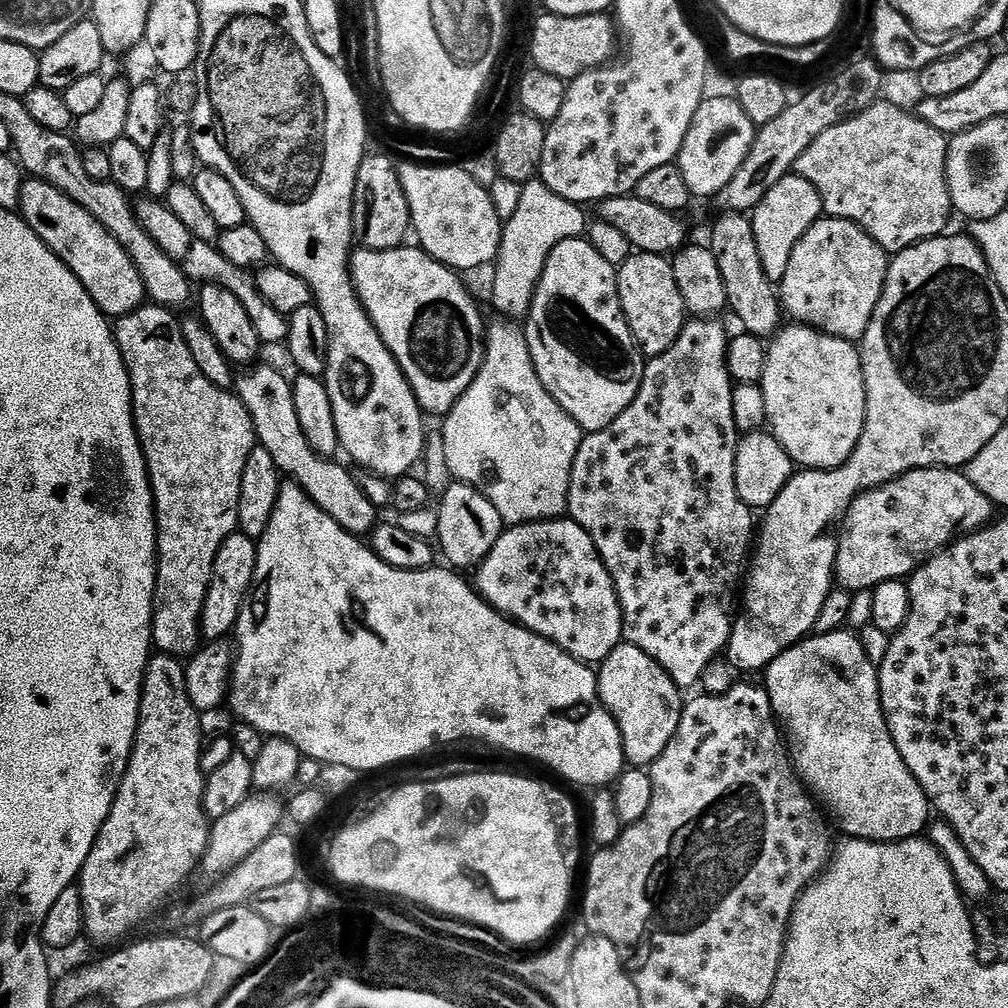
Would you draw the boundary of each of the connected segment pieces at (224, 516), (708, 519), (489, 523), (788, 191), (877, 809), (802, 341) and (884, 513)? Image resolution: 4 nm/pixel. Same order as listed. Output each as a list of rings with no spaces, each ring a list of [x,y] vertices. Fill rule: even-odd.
[[[141,306],[136,311],[119,317],[114,324],[114,335],[132,383],[132,417],[136,419],[136,432],[140,435],[144,461],[148,463],[148,479],[152,482],[152,499],[156,501],[156,597],[152,600],[152,643],[161,653],[177,658],[188,658],[202,644],[200,615],[212,581],[214,562],[218,558],[218,550],[222,550],[222,542],[226,542],[226,538],[230,538],[233,532],[237,531],[238,502],[242,494],[242,470],[246,470],[246,458],[250,458],[258,441],[250,414],[240,397],[231,391],[214,386],[214,382],[210,382],[210,378],[206,378],[202,370],[198,370],[198,362],[194,362],[194,354],[190,354],[190,346],[186,344],[184,325],[179,319],[176,321],[177,313],[163,306],[148,307]]]
[[[692,318],[685,323],[682,334],[674,342],[674,346],[670,350],[666,350],[660,356],[653,356],[644,365],[644,377],[640,383],[638,394],[634,398],[634,402],[630,402],[630,406],[622,413],[619,418],[614,421],[610,426],[606,426],[597,432],[587,433],[581,439],[580,449],[574,458],[574,466],[570,474],[570,486],[568,487],[568,511],[567,515],[578,526],[582,526],[590,534],[590,538],[594,542],[594,546],[598,550],[598,554],[602,558],[602,562],[606,566],[606,570],[612,576],[612,581],[616,587],[616,593],[620,599],[620,609],[624,615],[624,634],[623,639],[629,644],[638,646],[638,650],[645,652],[650,658],[654,658],[654,662],[658,662],[658,666],[662,666],[662,670],[668,672],[668,676],[676,683],[677,688],[687,690],[692,688],[704,676],[704,671],[712,664],[712,659],[716,655],[723,653],[728,645],[732,643],[732,625],[734,623],[734,613],[738,608],[738,593],[742,588],[742,581],[746,576],[746,569],[750,564],[750,553],[754,548],[754,539],[752,540],[752,516],[754,516],[753,509],[745,504],[744,499],[738,494],[736,489],[736,446],[738,443],[738,433],[734,426],[734,402],[732,401],[732,390],[734,381],[732,375],[728,373],[728,345],[730,343],[729,333],[724,333],[724,328],[720,325],[721,321],[716,318]]]
[[[452,482],[444,492],[444,501],[438,505],[438,511],[440,517],[436,536],[445,558],[449,560],[447,563],[456,570],[475,569],[482,563],[506,527],[498,510],[494,510],[492,503],[471,484]]]
[[[799,174],[783,176],[762,198],[757,208],[753,208],[750,219],[754,230],[754,238],[757,239],[758,253],[762,262],[762,270],[772,285],[779,285],[780,280],[786,274],[786,266],[790,266],[790,254],[794,254],[794,246],[821,219],[822,209],[820,195],[806,178]]]
[[[847,631],[824,632],[821,636],[812,634],[801,640],[800,643],[793,644],[792,647],[787,648],[781,656],[774,658],[774,662],[769,664],[766,669],[766,675],[768,675],[766,691],[772,703],[772,710],[776,714],[776,719],[786,733],[792,763],[795,764],[800,779],[810,789],[811,795],[823,805],[827,815],[833,821],[836,819],[840,823],[841,830],[845,832],[843,835],[853,840],[869,840],[875,844],[895,844],[898,840],[910,840],[919,837],[923,833],[920,831],[924,827],[924,831],[929,827],[928,812],[930,813],[930,805],[928,795],[924,793],[922,786],[914,778],[914,774],[910,774],[906,762],[902,762],[902,754],[898,754],[898,746],[894,746],[894,738],[888,729],[888,718],[884,714],[884,707],[880,701],[880,677],[877,665],[868,661],[868,652],[864,649],[863,642],[856,637],[859,635],[855,631]]]
[[[800,322],[791,326],[793,328],[784,328],[771,341],[773,344],[769,343],[766,348],[768,357],[759,385],[766,398],[767,427],[777,442],[784,447],[790,459],[801,469],[836,468],[852,457],[864,429],[868,395],[860,361],[860,349],[853,341],[844,340],[841,336],[831,336],[829,332],[821,332],[818,328],[805,326]]]
[[[919,468],[913,472],[907,472],[906,475],[899,476],[898,479],[892,481],[891,484],[884,484],[880,488],[873,489],[857,497],[855,503],[848,507],[846,523],[843,525],[843,528],[845,527],[844,536],[842,532],[836,549],[835,579],[838,581],[839,587],[841,584],[842,587],[849,588],[849,593],[855,594],[874,590],[878,585],[887,580],[904,580],[905,578],[911,577],[912,573],[915,572],[917,568],[921,568],[922,565],[928,563],[933,556],[945,551],[957,537],[970,536],[974,532],[979,532],[981,529],[989,527],[994,520],[992,511],[994,511],[992,500],[986,498],[986,494],[982,494],[978,490],[978,486],[974,486],[974,482],[970,482],[963,471],[950,468]]]

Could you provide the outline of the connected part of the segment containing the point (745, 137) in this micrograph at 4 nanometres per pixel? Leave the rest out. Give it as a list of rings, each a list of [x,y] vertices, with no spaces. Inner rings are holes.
[[[709,95],[700,103],[678,157],[682,178],[686,178],[686,186],[690,186],[696,198],[719,197],[730,178],[738,174],[742,162],[746,162],[750,146],[756,140],[757,129],[746,118],[746,110],[742,110],[739,100],[728,96]]]

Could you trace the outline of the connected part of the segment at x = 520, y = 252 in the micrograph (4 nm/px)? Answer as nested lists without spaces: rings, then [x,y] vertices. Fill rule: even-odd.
[[[531,179],[519,192],[520,201],[502,228],[500,254],[494,261],[496,273],[492,276],[492,304],[500,311],[497,313],[508,318],[527,317],[552,251],[562,242],[583,237],[586,232],[585,209],[554,194],[543,180]]]

